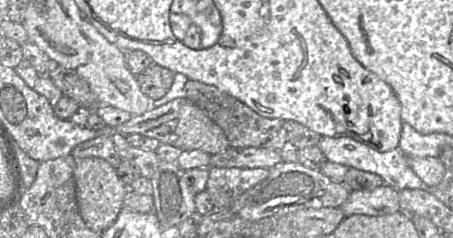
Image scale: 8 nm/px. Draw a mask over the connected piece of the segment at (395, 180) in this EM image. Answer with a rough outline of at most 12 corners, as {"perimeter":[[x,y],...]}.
{"perimeter":[[323,136],[328,161],[378,174],[398,191],[430,189],[399,147],[380,152],[349,137]]}

